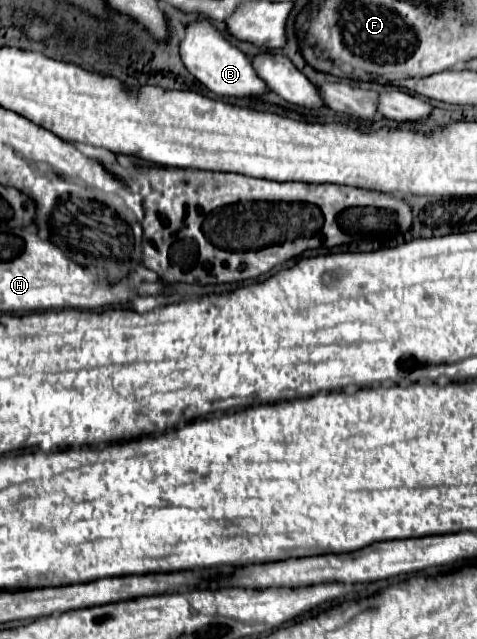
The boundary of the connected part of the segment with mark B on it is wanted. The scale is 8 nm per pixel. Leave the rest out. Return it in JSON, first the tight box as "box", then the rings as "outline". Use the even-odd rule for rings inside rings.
{"box":[179,18,267,96],"outline":[[[199,18],[195,22],[189,22],[183,30],[183,38],[179,40],[179,54],[185,64],[185,68],[211,92],[217,96],[257,96],[267,92],[265,82],[257,78],[257,72],[253,70],[247,56],[227,40],[227,36],[213,26],[209,20]]]}

